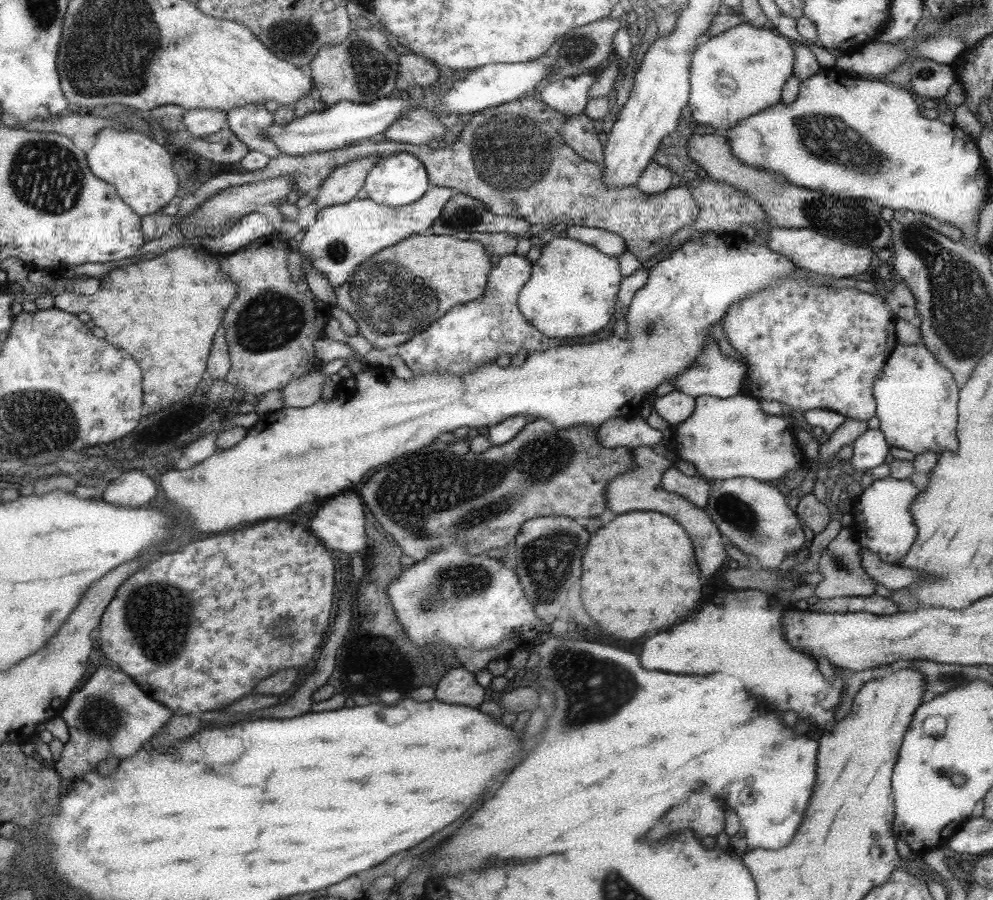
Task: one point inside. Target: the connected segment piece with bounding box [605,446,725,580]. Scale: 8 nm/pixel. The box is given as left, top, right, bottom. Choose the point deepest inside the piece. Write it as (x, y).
(639, 488)

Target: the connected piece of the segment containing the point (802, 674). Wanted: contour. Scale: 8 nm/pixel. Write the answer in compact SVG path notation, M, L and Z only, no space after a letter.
M738 589L727 595L721 607L704 605L697 618L683 622L669 632L651 636L639 650L639 662L647 670L667 670L673 674L735 674L747 682L751 694L763 698L773 710L793 710L799 718L813 720L819 728L832 719L842 690L839 677L829 686L819 674L813 658L807 658L785 644L779 611L753 589Z

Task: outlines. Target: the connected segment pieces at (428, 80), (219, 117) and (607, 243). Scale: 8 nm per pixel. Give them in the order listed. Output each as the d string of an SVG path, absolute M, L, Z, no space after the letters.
M408 53L399 55L398 78L395 79L394 86L399 91L411 90L415 86L421 89L436 84L435 78L439 76L436 68L419 54Z
M189 109L184 111L182 116L183 131L187 131L189 139L199 138L217 132L221 127L226 126L226 112L215 109Z
M579 225L567 226L562 234L567 238L597 247L603 254L617 257L627 250L627 244L613 231Z

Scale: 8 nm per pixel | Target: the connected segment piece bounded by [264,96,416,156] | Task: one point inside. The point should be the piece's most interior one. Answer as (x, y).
(343, 123)

